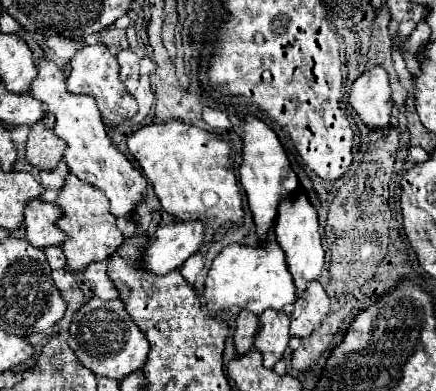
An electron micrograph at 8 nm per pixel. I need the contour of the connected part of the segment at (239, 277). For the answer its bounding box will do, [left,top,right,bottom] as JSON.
[205,240,295,314]

